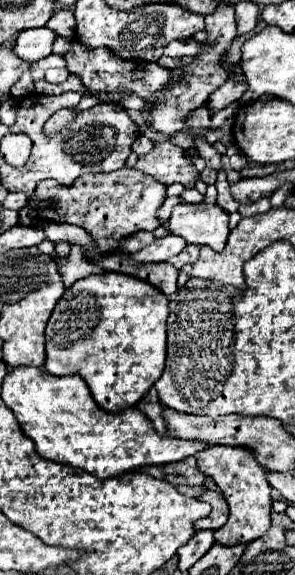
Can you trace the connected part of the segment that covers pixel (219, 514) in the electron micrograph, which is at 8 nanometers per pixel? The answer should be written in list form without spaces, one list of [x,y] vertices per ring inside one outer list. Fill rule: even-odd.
[[[211,491],[205,493],[203,501],[211,503],[213,509],[211,509],[211,515],[209,515],[205,521],[197,523],[195,527],[197,527],[197,529],[217,529],[217,527],[221,527],[221,525],[227,521],[227,515],[229,515],[227,505],[225,505],[227,501],[225,501],[221,495],[211,495]]]

